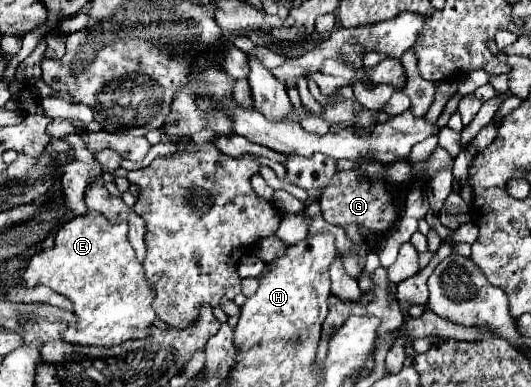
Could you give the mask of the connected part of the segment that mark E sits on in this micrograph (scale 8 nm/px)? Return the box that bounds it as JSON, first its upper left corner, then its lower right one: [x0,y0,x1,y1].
[22,212,162,346]

